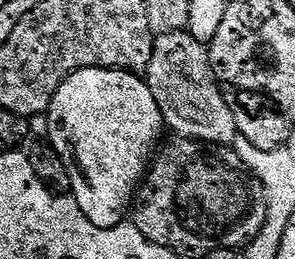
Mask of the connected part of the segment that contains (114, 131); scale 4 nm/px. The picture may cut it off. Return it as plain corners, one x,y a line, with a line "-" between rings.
83,68
67,76
48,107
47,120
53,153
60,148
96,148
96,140
102,140
102,168
140,170
145,177
166,133
151,83
121,68

